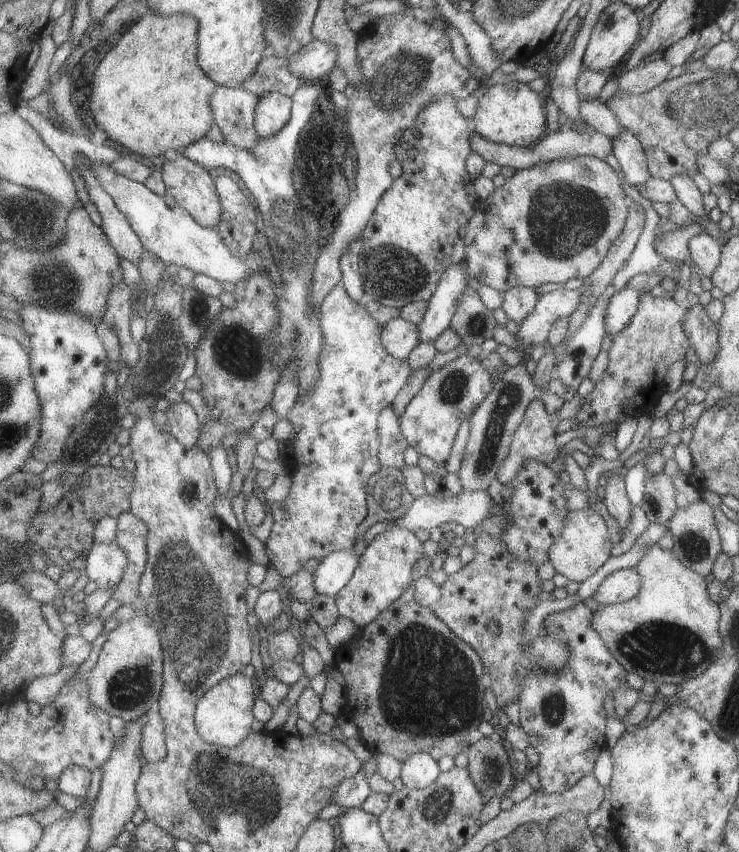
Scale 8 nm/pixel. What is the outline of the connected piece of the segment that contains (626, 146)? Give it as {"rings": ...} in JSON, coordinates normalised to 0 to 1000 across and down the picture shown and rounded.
{"rings":[[[850,150],[831,162],[831,183],[839,191],[848,215],[863,221],[876,214],[882,204],[877,194],[874,174],[863,157]]]}

